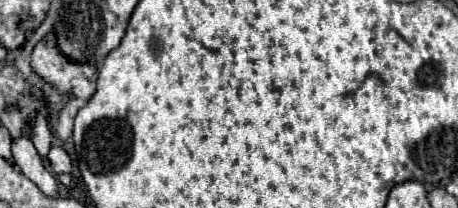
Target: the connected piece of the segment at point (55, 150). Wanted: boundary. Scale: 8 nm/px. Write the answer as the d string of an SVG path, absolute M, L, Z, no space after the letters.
M53 146L49 150L49 166L51 166L53 174L63 174L63 172L69 174L71 168L73 168L69 154L61 146Z

